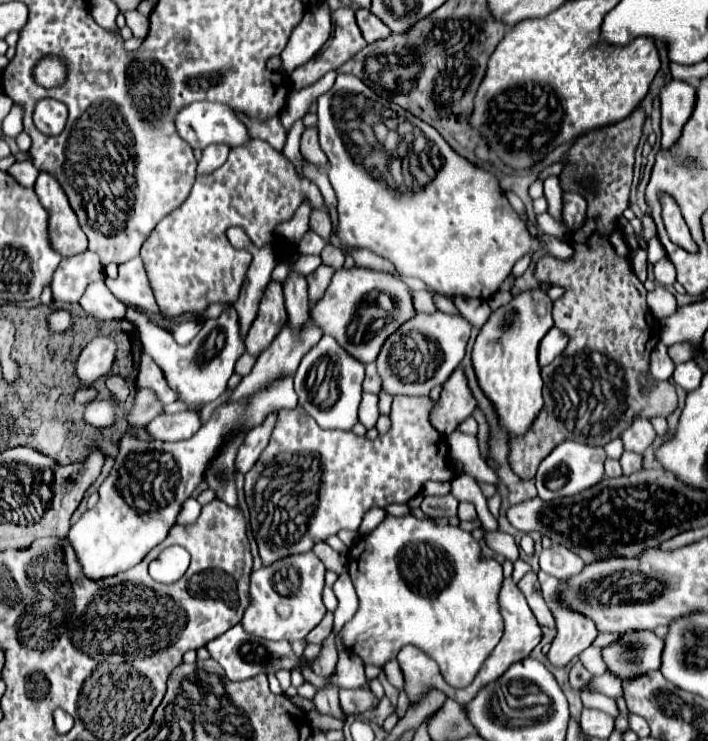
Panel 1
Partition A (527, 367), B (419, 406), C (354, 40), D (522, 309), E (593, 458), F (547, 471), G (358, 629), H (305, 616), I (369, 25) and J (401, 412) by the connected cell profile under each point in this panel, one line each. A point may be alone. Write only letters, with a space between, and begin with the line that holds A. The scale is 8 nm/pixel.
A D
B J
C
E F
G
H
I

